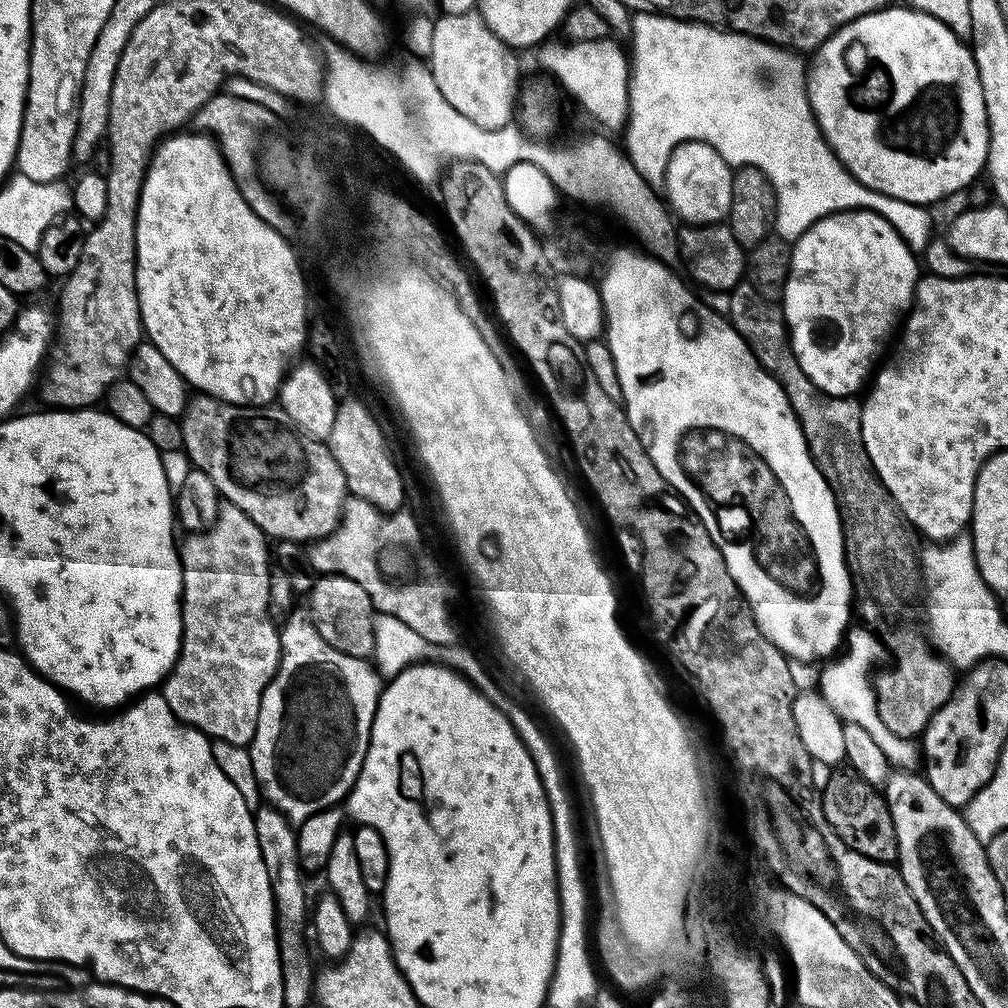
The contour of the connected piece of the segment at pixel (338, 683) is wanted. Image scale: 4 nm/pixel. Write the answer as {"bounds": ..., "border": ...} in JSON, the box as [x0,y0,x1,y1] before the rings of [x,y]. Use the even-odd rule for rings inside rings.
{"bounds":[250,610,382,822],"border":[[[293,610],[288,615],[288,619],[283,621],[280,628],[280,665],[276,671],[276,676],[269,682],[262,694],[262,702],[258,710],[256,733],[250,745],[253,773],[256,776],[256,783],[259,784],[259,791],[262,793],[263,799],[271,807],[277,808],[287,820],[293,822],[303,822],[306,818],[310,818],[314,814],[335,809],[339,805],[336,803],[339,800],[341,803],[347,797],[348,793],[351,792],[352,787],[356,784],[356,779],[360,777],[362,762],[368,749],[368,739],[372,733],[372,719],[376,713],[376,707],[380,701],[382,691],[381,673],[365,657],[351,656],[342,650],[338,650],[331,639],[329,641],[324,640],[323,634],[320,633],[323,631],[307,615],[305,616],[300,613],[300,610]]]}

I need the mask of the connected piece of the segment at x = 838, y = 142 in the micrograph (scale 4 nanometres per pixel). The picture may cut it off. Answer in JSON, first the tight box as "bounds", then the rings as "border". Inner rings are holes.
{"bounds":[806,6,988,206],"border":[[[907,6],[882,8],[839,28],[822,47],[816,49],[811,60],[806,68],[806,87],[812,113],[816,116],[816,125],[844,169],[862,186],[889,196],[891,200],[932,206],[935,200],[962,191],[979,172],[981,175],[985,171],[988,163],[988,119],[986,102],[982,102],[982,82],[978,82],[978,66],[972,57],[971,47],[942,22],[938,22],[938,18],[916,12]]]}

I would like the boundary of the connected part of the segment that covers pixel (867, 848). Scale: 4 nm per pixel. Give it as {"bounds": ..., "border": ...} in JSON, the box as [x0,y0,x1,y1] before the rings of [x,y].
{"bounds":[822,770,898,864],"border":[[[836,770],[831,773],[826,786],[822,791],[822,803],[824,805],[824,817],[829,826],[850,846],[850,850],[858,850],[866,858],[883,864],[896,864],[898,854],[898,842],[894,834],[894,822],[888,813],[888,806],[884,802],[883,795],[876,791],[856,772]]]}

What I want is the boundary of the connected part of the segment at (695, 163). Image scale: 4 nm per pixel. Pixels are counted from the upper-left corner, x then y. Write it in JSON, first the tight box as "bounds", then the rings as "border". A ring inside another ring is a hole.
{"bounds":[662,140,733,225],"border":[[[688,140],[676,145],[676,149],[670,154],[662,192],[669,209],[681,221],[684,219],[685,225],[719,224],[727,217],[731,208],[733,173],[733,169],[718,154],[718,150],[697,140]]]}

